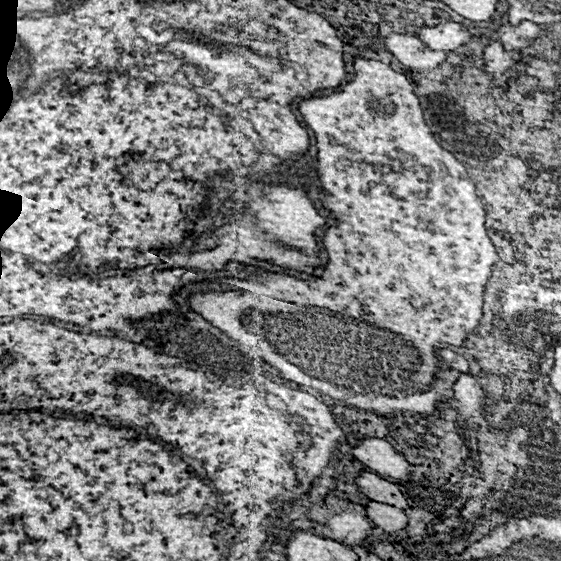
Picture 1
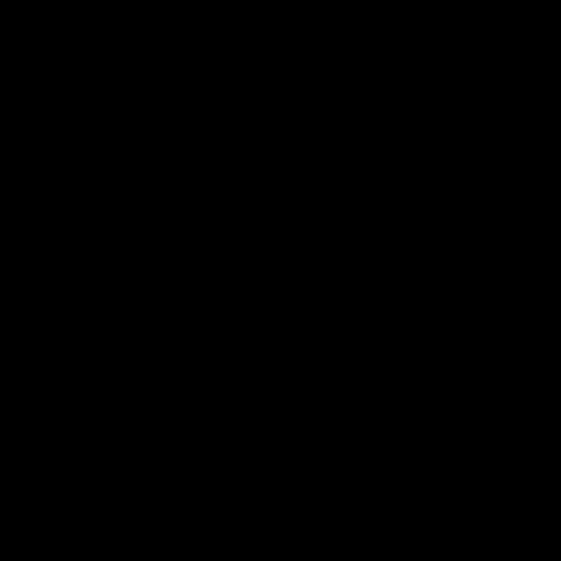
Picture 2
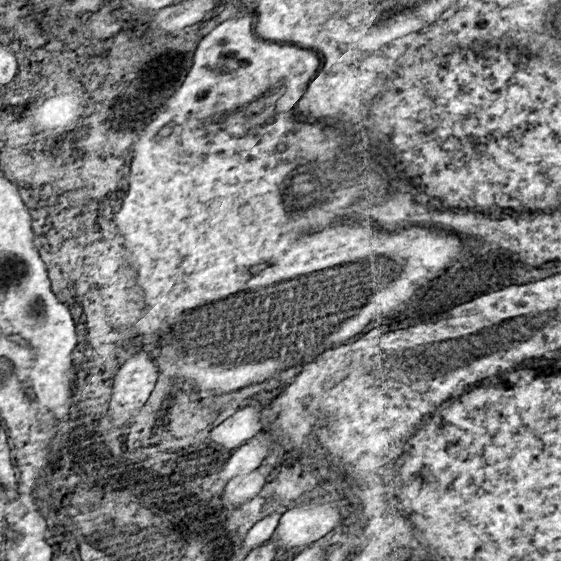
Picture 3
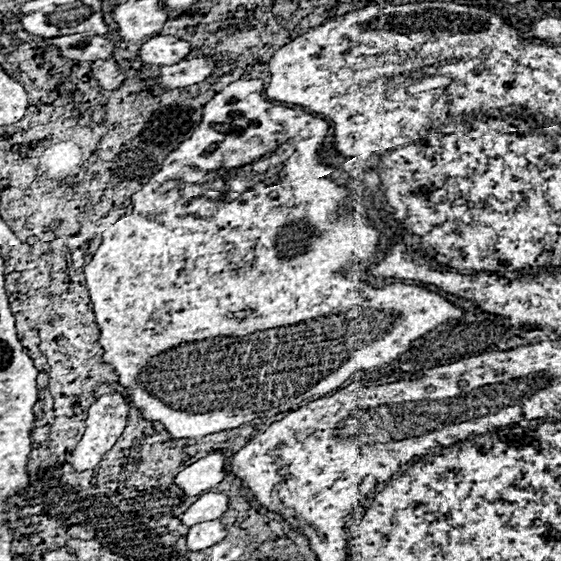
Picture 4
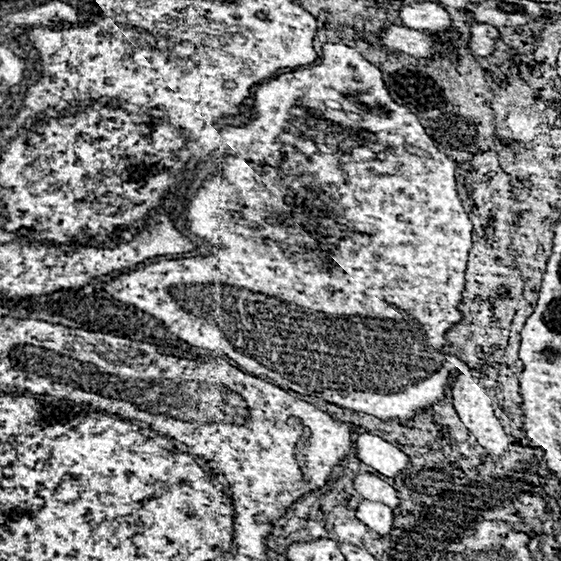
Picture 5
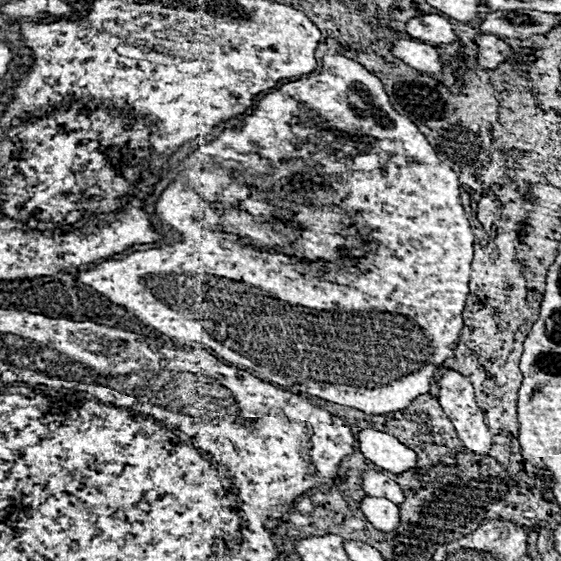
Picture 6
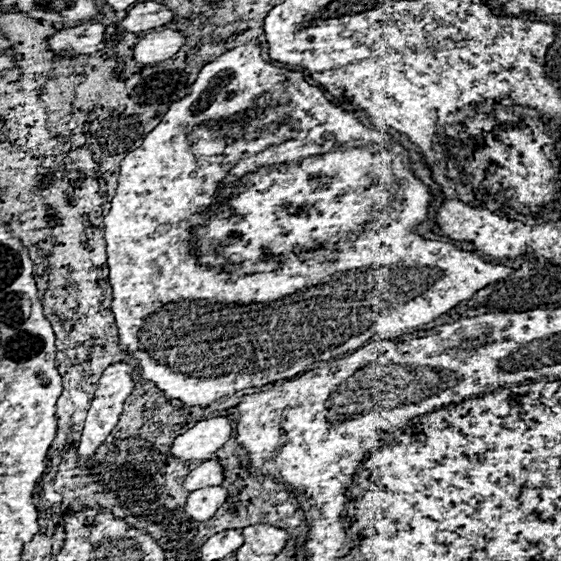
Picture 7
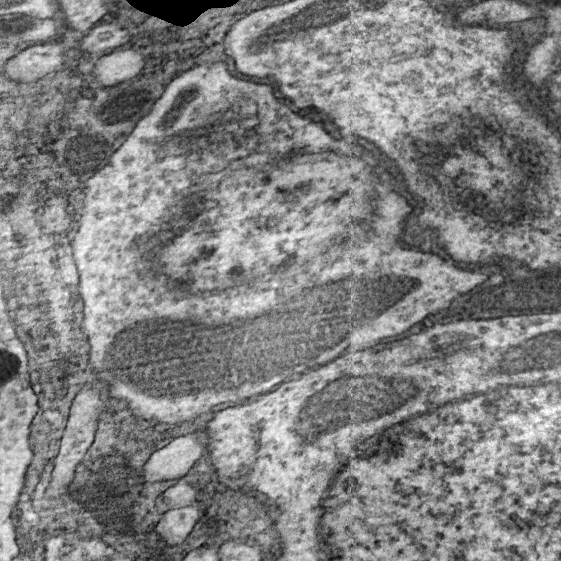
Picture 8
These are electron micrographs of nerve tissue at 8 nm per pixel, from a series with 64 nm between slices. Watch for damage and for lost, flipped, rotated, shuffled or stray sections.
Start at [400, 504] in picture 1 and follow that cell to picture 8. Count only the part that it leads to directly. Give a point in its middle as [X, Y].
[180, 496]

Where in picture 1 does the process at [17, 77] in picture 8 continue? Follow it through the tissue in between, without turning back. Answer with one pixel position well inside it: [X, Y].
[497, 60]

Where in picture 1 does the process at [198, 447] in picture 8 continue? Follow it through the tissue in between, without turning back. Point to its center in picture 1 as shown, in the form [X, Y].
[375, 453]

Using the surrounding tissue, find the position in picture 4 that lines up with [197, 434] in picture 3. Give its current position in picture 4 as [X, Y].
[168, 473]

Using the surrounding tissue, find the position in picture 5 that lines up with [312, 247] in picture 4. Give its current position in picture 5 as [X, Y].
[264, 223]

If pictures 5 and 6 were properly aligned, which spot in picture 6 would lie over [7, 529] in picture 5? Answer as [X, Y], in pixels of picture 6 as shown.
[7, 521]

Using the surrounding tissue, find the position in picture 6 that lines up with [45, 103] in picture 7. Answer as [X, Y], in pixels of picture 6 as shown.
[537, 122]

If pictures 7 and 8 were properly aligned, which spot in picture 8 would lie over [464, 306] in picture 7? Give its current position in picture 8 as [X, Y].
[437, 314]

